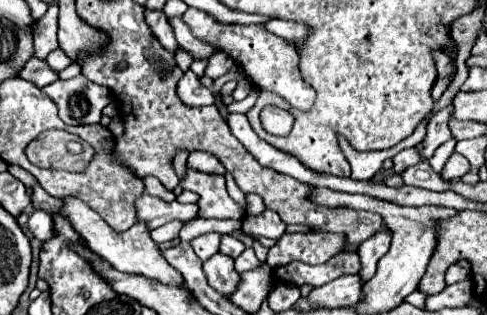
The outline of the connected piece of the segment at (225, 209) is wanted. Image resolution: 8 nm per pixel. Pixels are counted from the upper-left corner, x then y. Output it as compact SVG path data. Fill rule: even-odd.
M187 171L183 189L195 191L199 195L199 213L201 217L215 219L241 219L237 203L227 195L225 179L221 175L207 175L199 171Z

